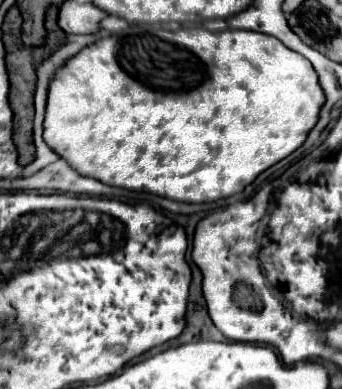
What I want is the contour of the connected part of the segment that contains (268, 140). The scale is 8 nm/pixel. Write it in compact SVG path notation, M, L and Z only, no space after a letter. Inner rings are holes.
M130 24L124 32L112 34L114 38L102 38L96 44L84 48L78 56L74 56L64 68L58 70L54 82L50 84L48 94L48 110L44 120L44 140L46 144L56 150L72 168L76 168L82 176L90 176L100 180L102 184L124 188L124 190L136 190L136 192L148 192L156 194L168 200L176 202L216 202L220 198L234 196L242 192L248 184L252 184L258 174L274 166L276 162L290 156L294 150L298 150L310 130L320 120L320 110L326 104L324 90L320 88L320 78L316 76L316 70L312 68L310 60L304 60L298 52L292 52L280 40L268 34L250 32L250 30L224 30L224 32L210 32L202 26L196 28L180 28L176 32L168 32L162 28L152 28L148 24Z

